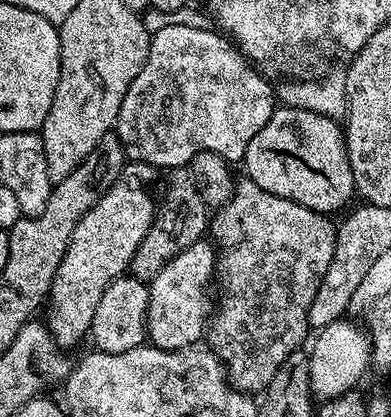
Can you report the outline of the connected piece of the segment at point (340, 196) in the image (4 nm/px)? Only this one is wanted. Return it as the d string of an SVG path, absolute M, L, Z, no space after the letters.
M277 106L270 121L266 121L266 125L258 129L254 141L246 145L242 166L248 170L245 171L247 178L255 181L262 189L266 189L266 193L289 199L311 211L333 213L332 211L338 210L339 207L347 208L349 206L347 203L356 195L345 128L337 120L325 119L323 115L315 115L301 107Z

